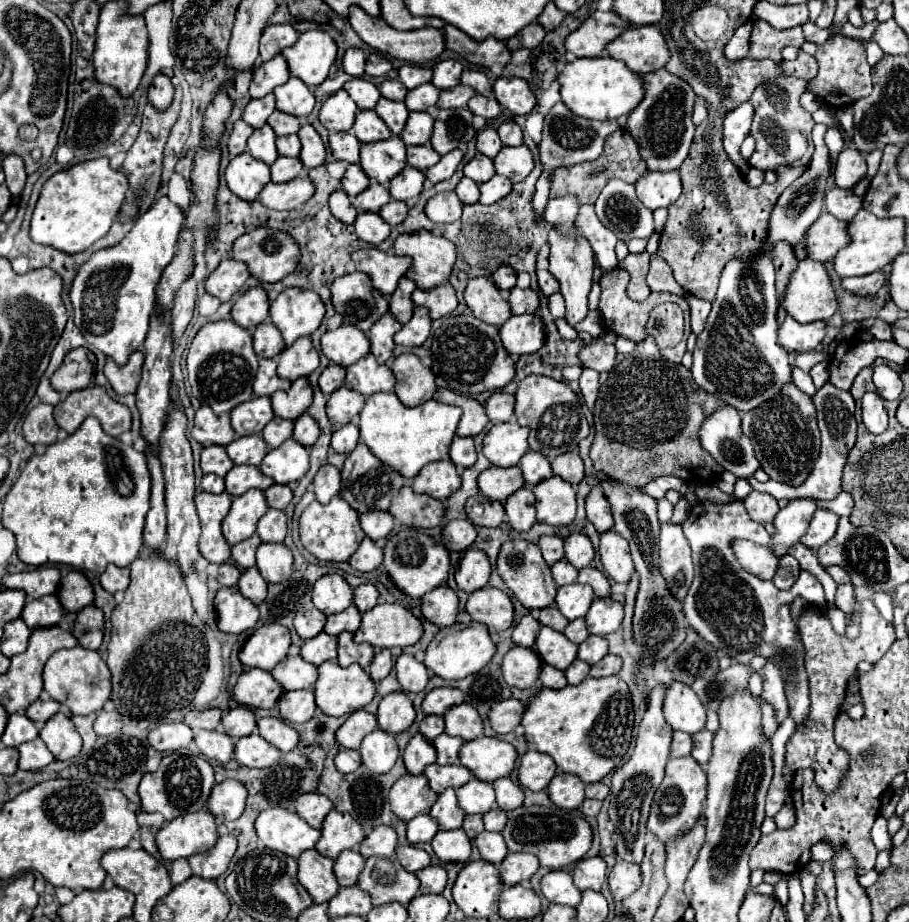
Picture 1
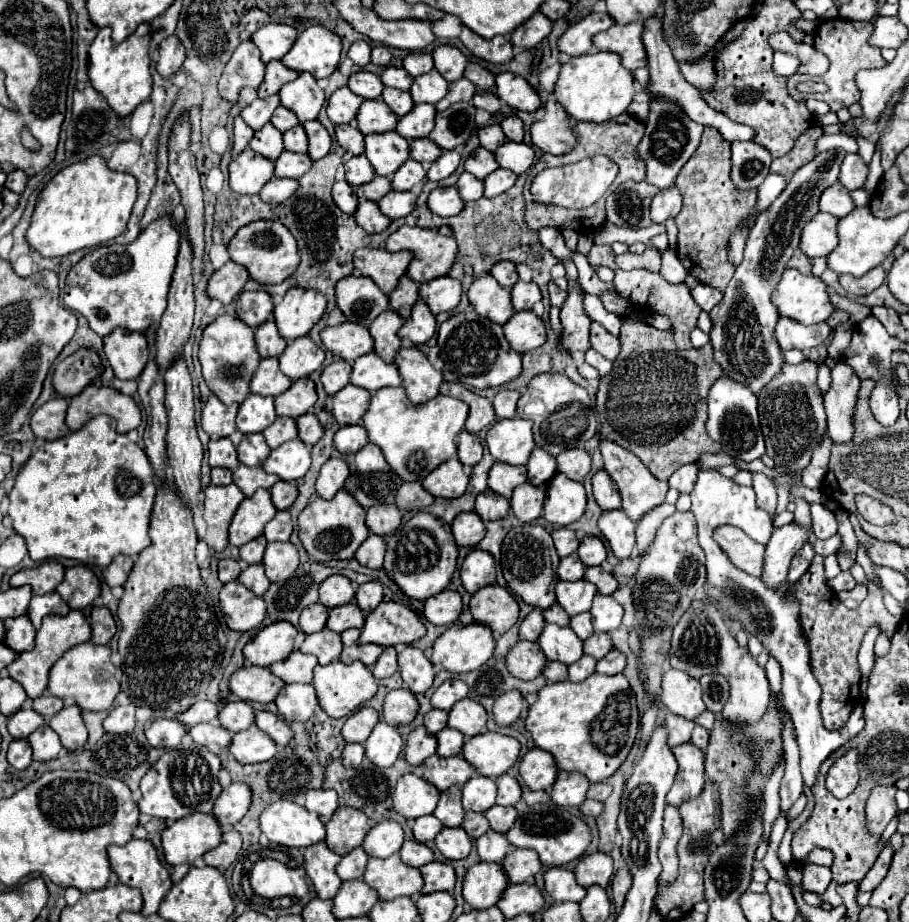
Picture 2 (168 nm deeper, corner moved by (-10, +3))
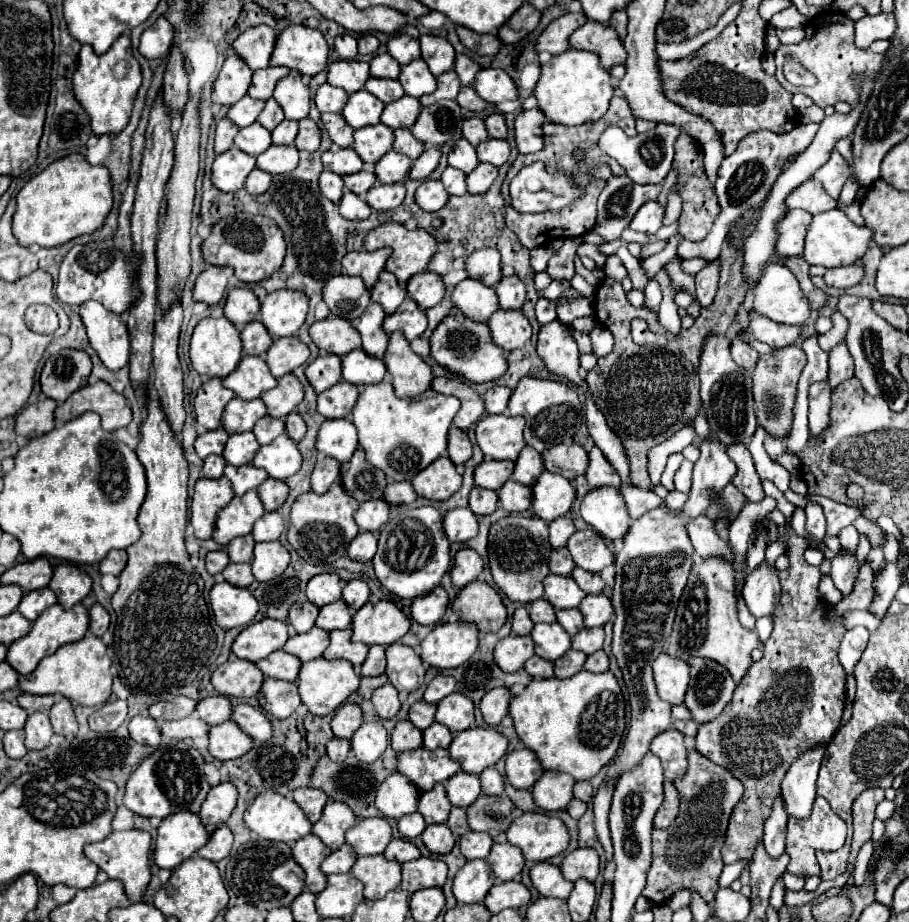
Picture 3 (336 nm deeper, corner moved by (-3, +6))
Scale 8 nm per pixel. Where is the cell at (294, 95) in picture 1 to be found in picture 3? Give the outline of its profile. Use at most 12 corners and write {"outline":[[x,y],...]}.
{"outline":[[298,71],[278,81],[274,99],[286,119],[308,117],[310,89]]}

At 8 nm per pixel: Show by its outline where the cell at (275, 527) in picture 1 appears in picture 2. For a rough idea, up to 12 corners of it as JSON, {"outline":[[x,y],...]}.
{"outline":[[287,510],[265,524],[269,542],[289,540],[293,532]]}

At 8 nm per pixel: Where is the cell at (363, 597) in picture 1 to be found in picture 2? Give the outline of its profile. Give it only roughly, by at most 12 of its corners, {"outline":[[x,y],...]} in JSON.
{"outline":[[367,582],[357,588],[357,606],[369,614],[383,600],[383,586]]}

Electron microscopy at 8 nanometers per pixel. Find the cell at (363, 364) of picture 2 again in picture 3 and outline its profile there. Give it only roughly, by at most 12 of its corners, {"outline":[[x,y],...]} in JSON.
{"outline":[[364,349],[342,357],[342,377],[354,385],[380,383],[386,365]]}

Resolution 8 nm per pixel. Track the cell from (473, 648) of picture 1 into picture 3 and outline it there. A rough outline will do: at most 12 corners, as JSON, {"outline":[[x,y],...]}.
{"outline":[[438,625],[420,647],[424,663],[458,667],[478,649],[478,627]]}

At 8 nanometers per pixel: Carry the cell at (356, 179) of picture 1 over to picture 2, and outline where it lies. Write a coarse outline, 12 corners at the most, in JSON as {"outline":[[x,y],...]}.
{"outline":[[365,154],[345,162],[345,180],[353,188],[375,176]]}

